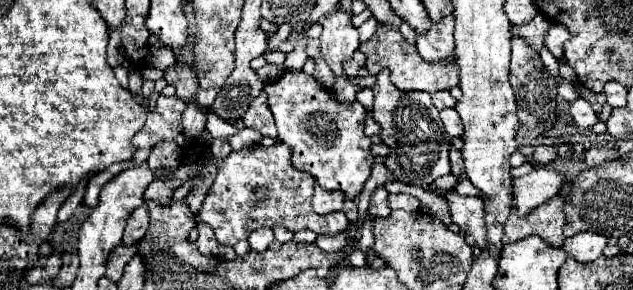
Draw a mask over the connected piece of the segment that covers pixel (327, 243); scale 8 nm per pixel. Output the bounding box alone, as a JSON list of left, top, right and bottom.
[316,233,348,251]

